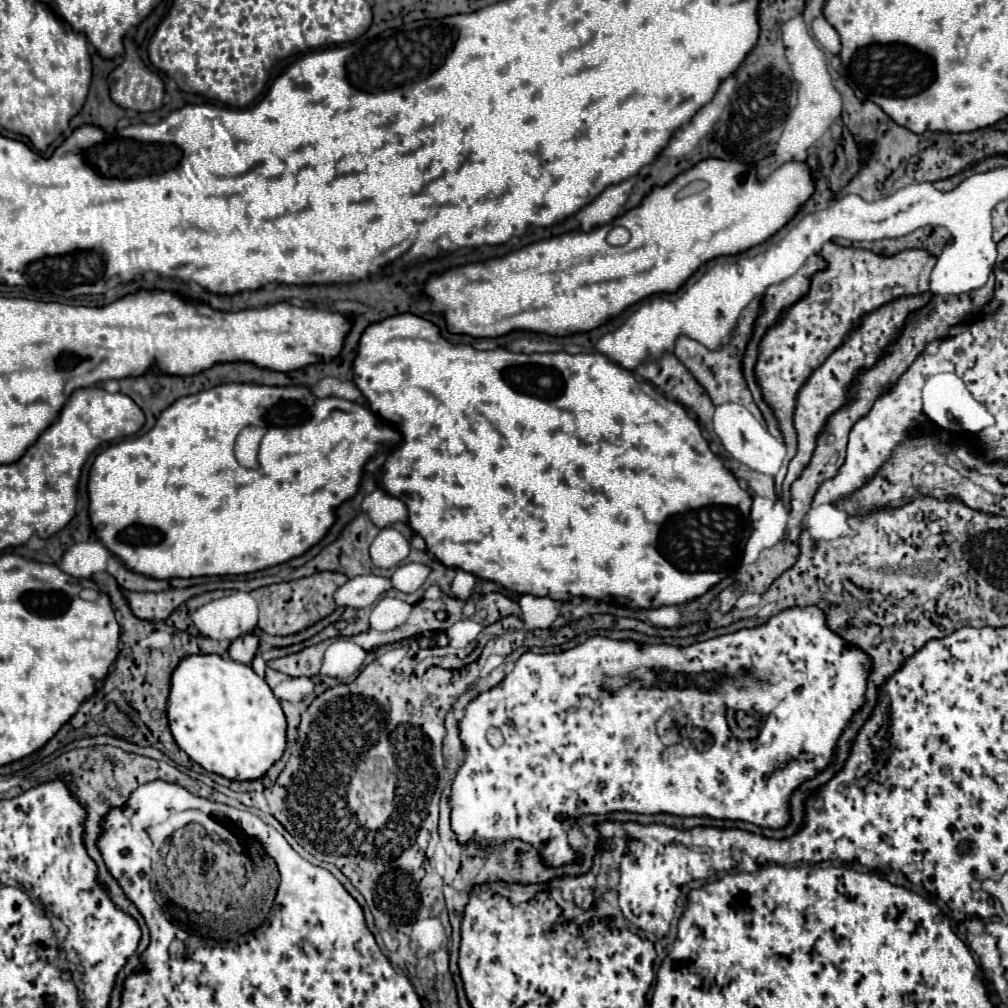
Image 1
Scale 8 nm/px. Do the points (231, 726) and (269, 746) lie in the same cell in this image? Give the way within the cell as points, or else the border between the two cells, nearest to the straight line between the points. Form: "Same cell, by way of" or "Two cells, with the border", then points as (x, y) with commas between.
Same cell, by way of (250, 731)

